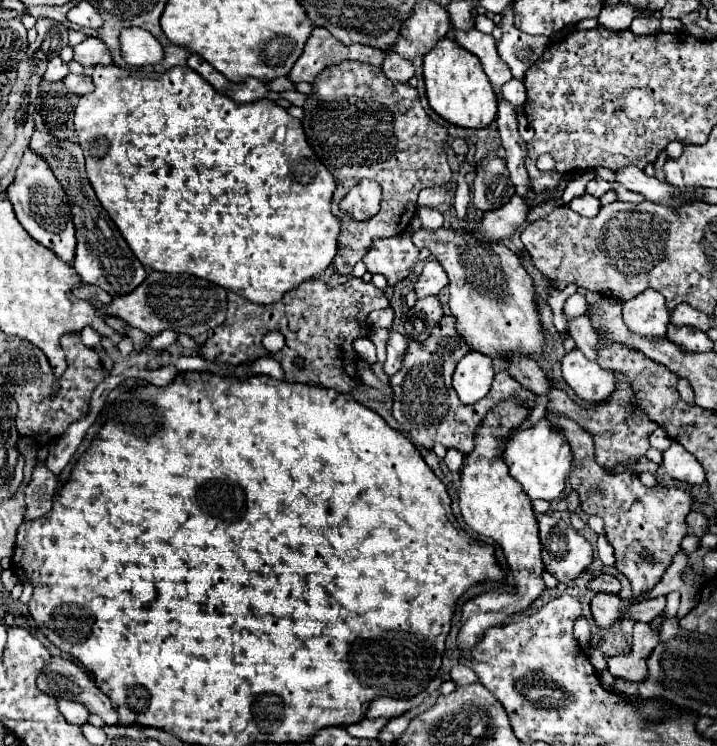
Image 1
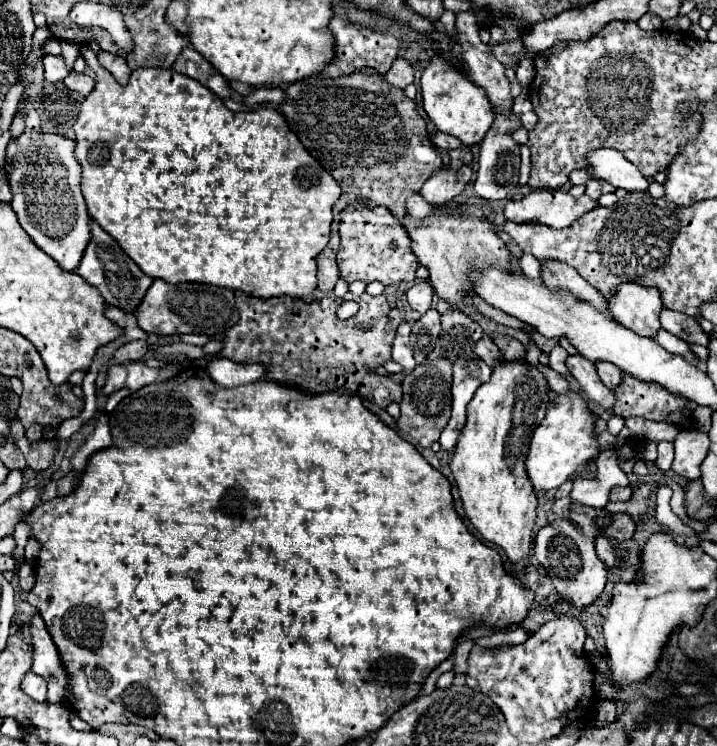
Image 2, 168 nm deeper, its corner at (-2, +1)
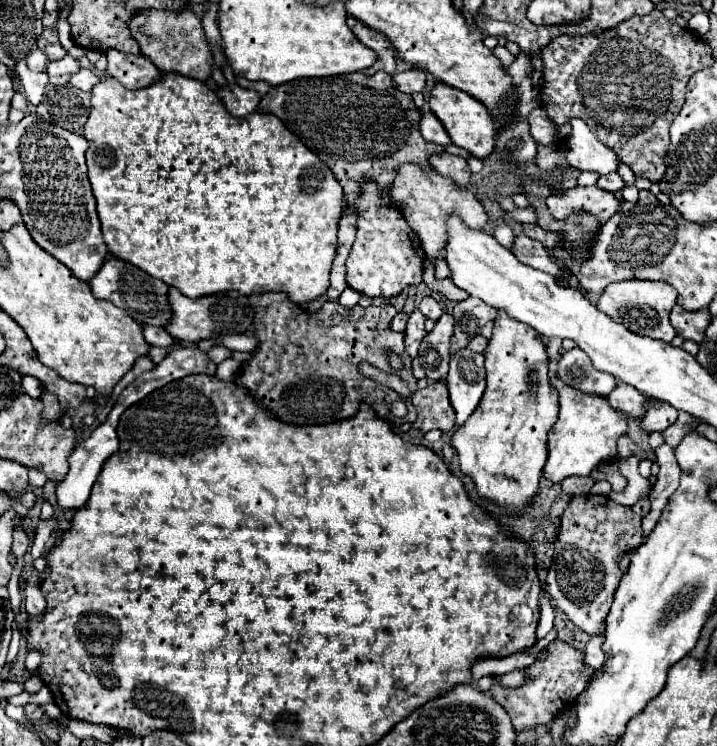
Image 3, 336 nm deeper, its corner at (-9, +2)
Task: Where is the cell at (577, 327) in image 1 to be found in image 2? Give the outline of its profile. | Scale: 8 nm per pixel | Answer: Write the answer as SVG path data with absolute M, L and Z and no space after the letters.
M596 363L596 369L598 369L598 375L606 383L608 389L616 391L622 385L622 373L616 369L616 365L612 365L612 363Z

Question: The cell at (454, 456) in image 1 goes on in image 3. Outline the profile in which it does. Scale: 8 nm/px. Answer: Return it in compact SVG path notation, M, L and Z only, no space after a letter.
M463 348L451 356L451 368L447 374L449 398L457 414L457 426L463 426L475 412L485 382L485 356L469 348Z

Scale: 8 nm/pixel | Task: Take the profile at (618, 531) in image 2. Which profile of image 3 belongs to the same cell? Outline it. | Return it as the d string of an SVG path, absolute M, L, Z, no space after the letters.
M581 495L571 498L569 506L565 508L565 512L561 516L559 534L557 534L557 542L555 542L555 556L553 556L553 564L547 572L545 592L551 594L551 598L555 600L555 606L561 608L569 616L569 620L575 622L575 626L583 628L585 632L589 632L593 636L603 632L603 620L607 616L607 610L611 608L615 586L619 584L619 578L623 576L623 572L617 568L617 558L619 558L619 554L631 550L633 546L637 548L641 544L641 536L643 536L641 516L633 514L629 506L621 506L607 496L591 498L588 495Z

